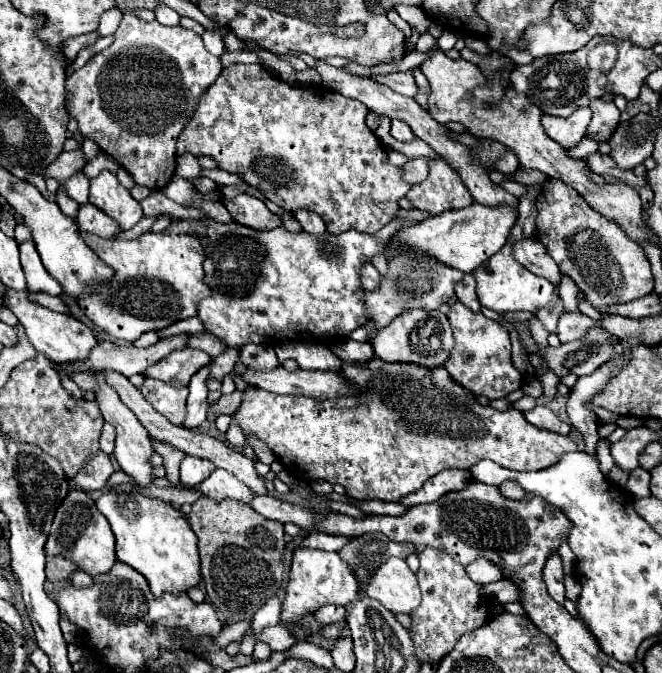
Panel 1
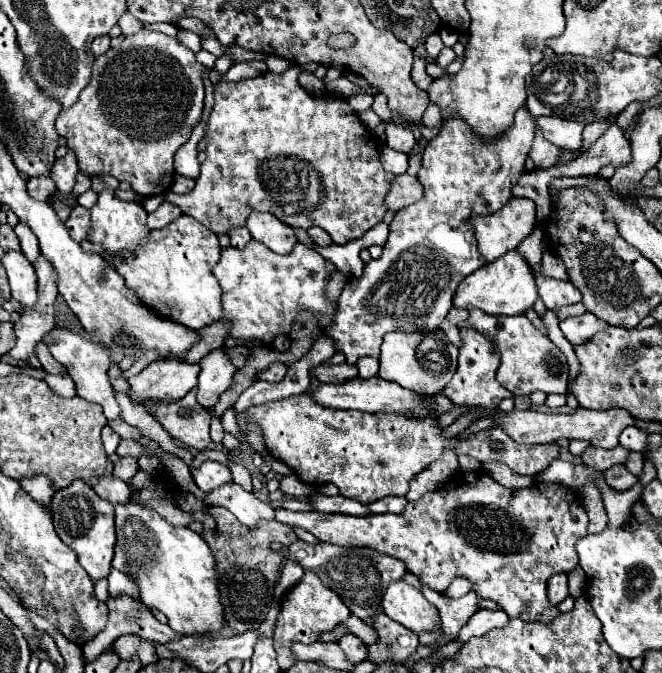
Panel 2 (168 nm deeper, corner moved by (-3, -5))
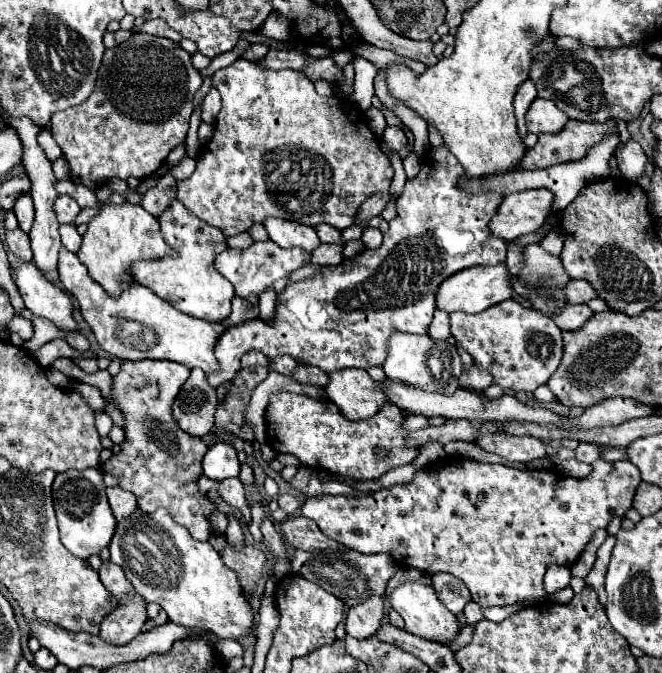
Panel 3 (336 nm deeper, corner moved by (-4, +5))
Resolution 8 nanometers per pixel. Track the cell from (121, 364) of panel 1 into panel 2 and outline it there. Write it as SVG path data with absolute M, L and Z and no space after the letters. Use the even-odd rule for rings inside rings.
M218 321L218 323L212 323L212 325L200 329L202 339L186 353L184 359L186 359L188 363L198 363L198 361L200 361L204 355L208 355L210 351L224 347L224 339L228 337L230 327L232 327L232 323L228 323L228 321Z

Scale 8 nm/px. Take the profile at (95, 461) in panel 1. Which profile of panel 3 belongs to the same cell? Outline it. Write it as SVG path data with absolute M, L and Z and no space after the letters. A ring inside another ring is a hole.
M119 485L117 487L107 487L107 499L109 499L109 505L111 505L113 515L117 517L117 521L131 515L135 511L135 507L137 507L135 497L129 491L121 489Z

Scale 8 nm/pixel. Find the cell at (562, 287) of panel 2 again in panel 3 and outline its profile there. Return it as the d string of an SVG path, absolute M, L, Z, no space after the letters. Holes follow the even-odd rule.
M571 279L565 285L563 293L565 293L565 301L567 303L587 303L589 299L597 297L593 287L587 281L581 281L581 279Z

